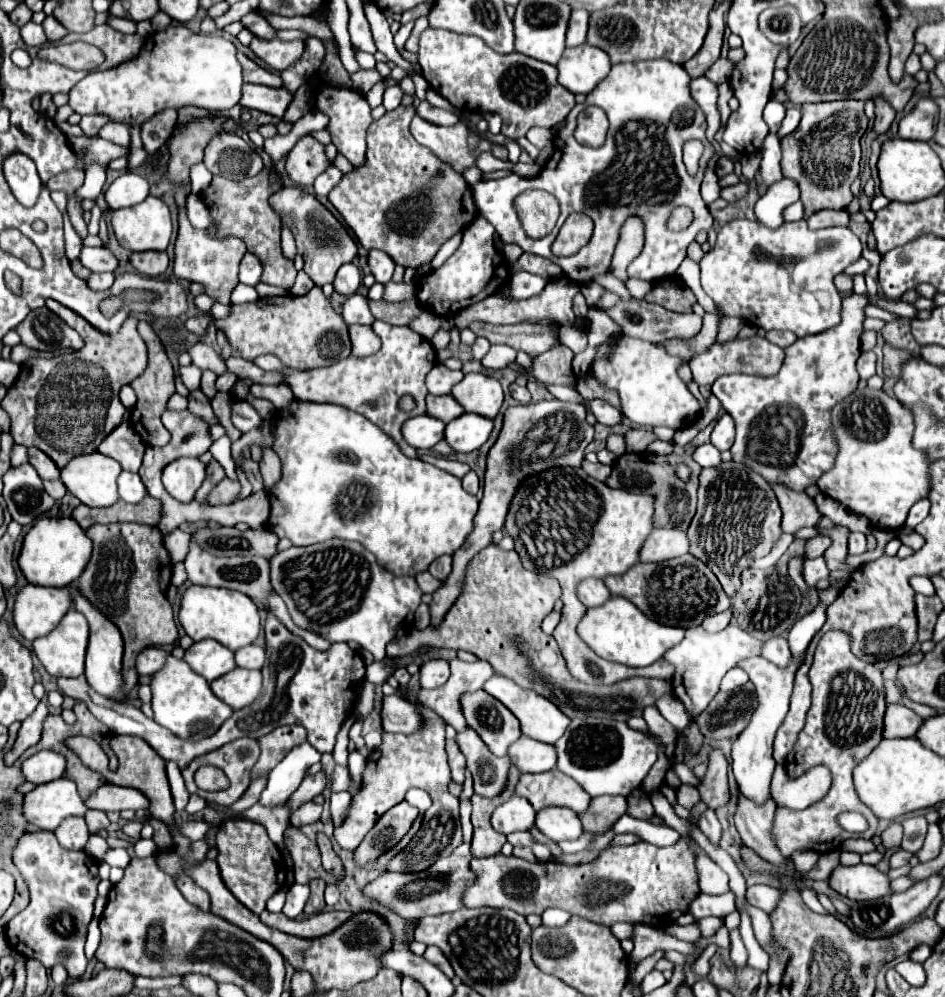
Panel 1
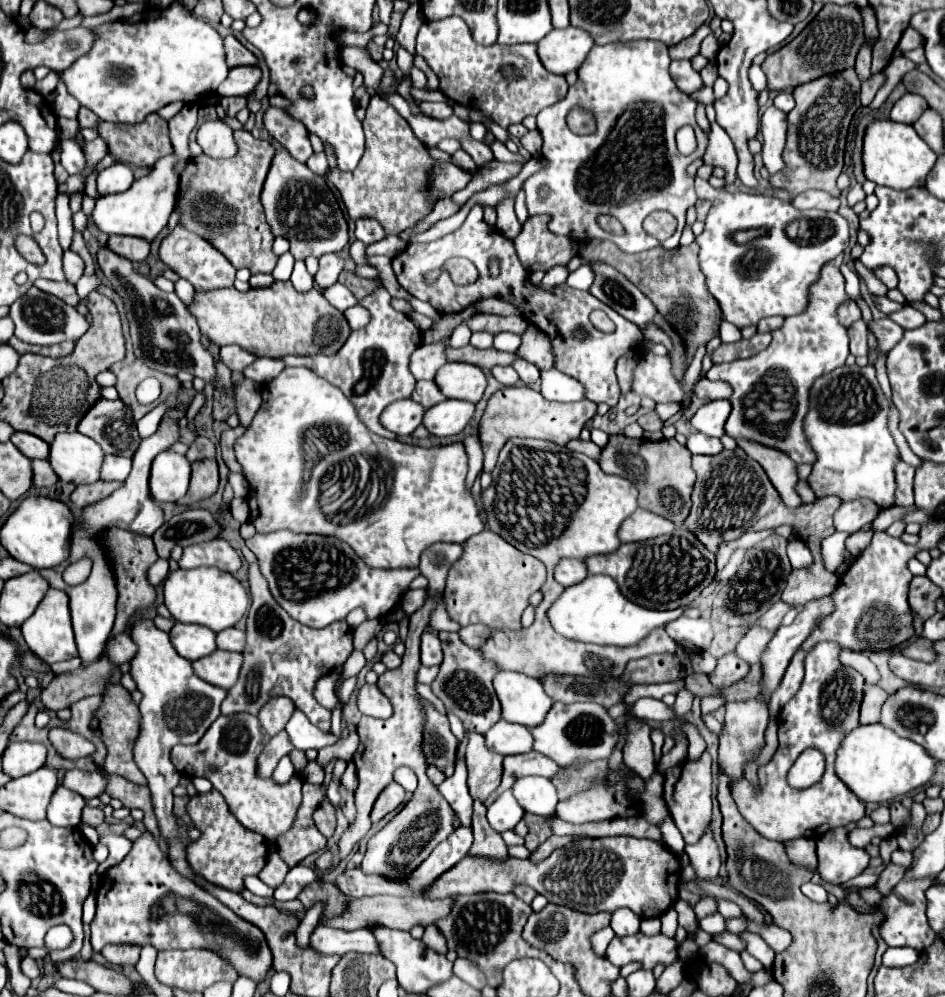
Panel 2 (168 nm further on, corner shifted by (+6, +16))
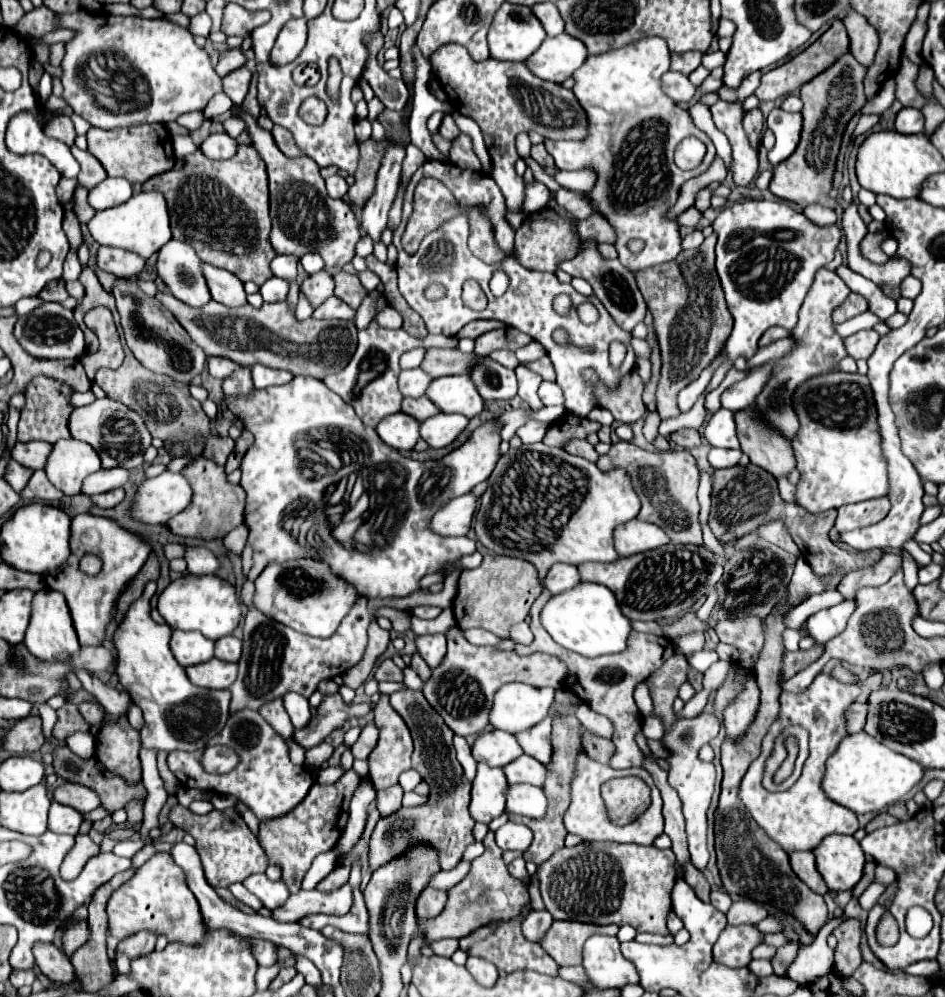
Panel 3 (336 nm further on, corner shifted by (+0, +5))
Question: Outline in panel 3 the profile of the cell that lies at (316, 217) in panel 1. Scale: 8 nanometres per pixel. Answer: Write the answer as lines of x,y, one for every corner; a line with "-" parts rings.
242,111
240,117
246,121
252,145
258,149
268,167
272,219
270,243
274,251
296,255
298,259
306,253
318,253
324,259
326,269
340,269
350,263
354,257
354,247
360,239
360,227
350,203
344,199
332,199
328,195
324,179
320,177
320,167
310,157
286,157
274,143
272,133
260,129
254,117
244,115

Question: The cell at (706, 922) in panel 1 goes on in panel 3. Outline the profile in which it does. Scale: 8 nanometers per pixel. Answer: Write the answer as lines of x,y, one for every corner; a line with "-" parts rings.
726,925
714,943
714,959
728,967
746,967
750,951
762,941
762,933
754,925

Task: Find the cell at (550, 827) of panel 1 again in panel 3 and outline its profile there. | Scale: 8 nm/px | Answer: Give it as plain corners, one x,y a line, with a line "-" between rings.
522,783
518,787
508,787
506,799
508,799
506,809
510,813
526,815
532,819
544,819
546,817
548,799
546,799
542,787
534,787
528,783

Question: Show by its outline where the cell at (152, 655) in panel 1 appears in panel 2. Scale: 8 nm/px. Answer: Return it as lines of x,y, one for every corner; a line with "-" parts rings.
128,632
108,638
108,644
104,648
104,656
108,656
108,660
112,660
112,664
116,664
116,666
130,662
134,658
134,654
136,654
136,644
132,642

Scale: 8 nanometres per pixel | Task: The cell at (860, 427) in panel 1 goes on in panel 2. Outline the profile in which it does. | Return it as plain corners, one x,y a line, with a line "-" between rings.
840,366
820,376
820,380
812,384
804,434
816,452
816,462
806,482
818,498
870,498
882,508
892,506
898,448
888,432
888,402
876,380
874,366

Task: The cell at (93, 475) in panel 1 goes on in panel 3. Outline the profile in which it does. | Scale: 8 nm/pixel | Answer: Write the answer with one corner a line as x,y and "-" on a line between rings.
58,441
46,463
46,475
64,495
82,493
82,481
100,469
98,453
84,441

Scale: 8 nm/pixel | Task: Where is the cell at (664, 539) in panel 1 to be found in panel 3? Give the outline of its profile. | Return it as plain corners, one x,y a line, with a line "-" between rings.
632,519
614,531
614,545
620,557
630,557
670,543
670,537
654,523

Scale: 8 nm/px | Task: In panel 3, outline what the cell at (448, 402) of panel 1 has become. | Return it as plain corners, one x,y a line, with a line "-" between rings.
426,395
416,397
416,399
414,399
414,397
404,397
404,401
402,401
402,411
408,413
408,415
412,415
414,419
418,419
420,423
426,421
428,417
440,413
440,409
438,409
434,403
430,403
430,399
426,399

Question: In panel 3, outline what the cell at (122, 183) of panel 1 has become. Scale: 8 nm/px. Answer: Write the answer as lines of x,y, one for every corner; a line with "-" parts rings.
108,177
102,183
98,183
90,195
88,195
88,203
100,211
100,209
110,209
116,205
126,203
132,197
132,185
122,179
122,177

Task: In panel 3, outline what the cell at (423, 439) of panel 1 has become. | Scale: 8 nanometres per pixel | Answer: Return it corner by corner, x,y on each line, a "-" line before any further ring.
406,413
388,415
388,417
382,421
382,425
376,427
380,439
382,439
386,445
390,445
390,447
394,447
394,449
398,449
398,451
414,449
416,441
420,439
418,429
420,429
420,423
418,423
414,417
406,415

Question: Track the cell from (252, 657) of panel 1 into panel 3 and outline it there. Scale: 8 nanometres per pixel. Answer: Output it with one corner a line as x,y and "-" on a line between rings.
234,635
222,637
216,641
216,651
214,655
222,661
238,661
242,655
242,641

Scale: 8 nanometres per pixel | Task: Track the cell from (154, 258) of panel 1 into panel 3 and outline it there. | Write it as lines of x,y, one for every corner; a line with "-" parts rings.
100,247
96,263
100,269
104,269
116,277
136,277
144,269
146,259
142,259
138,253
130,253
126,249

